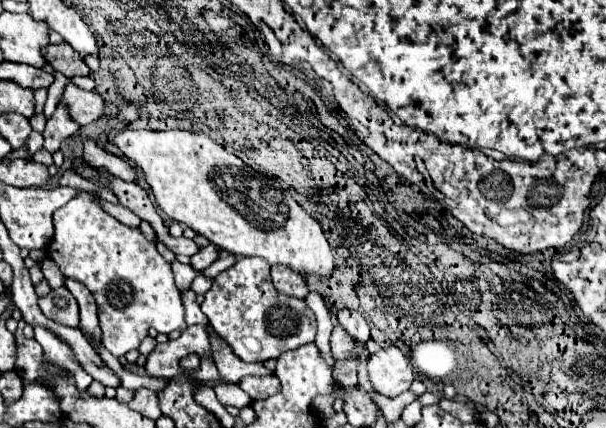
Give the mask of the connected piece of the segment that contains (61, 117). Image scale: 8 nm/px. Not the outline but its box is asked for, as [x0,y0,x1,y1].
[43,106,79,154]

